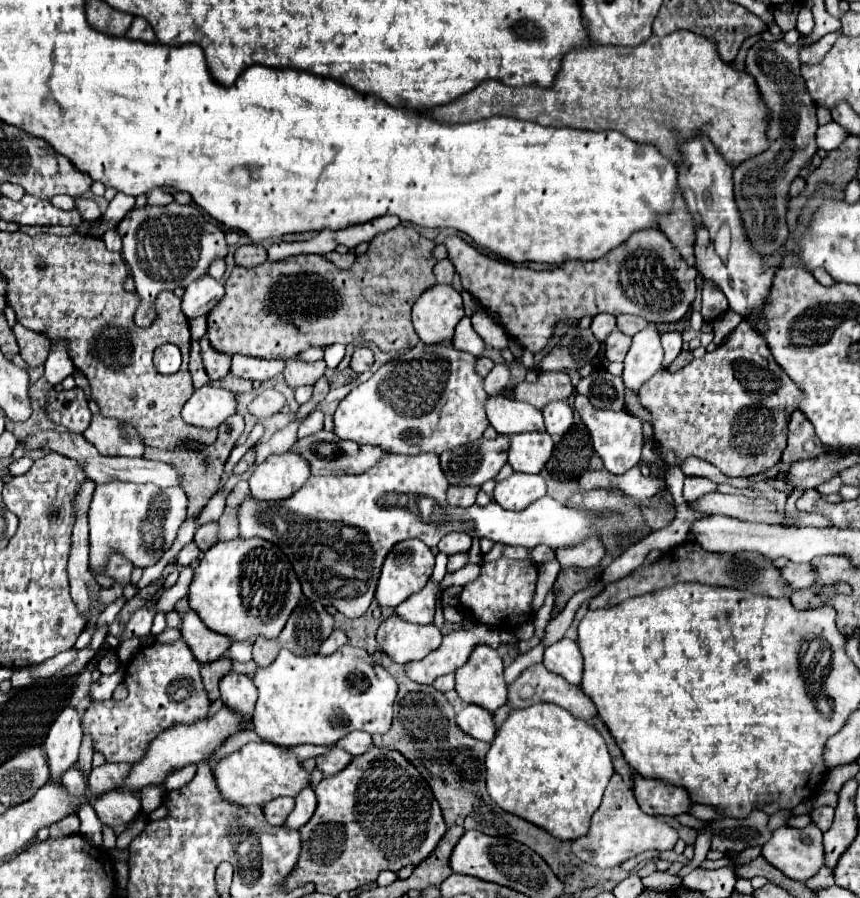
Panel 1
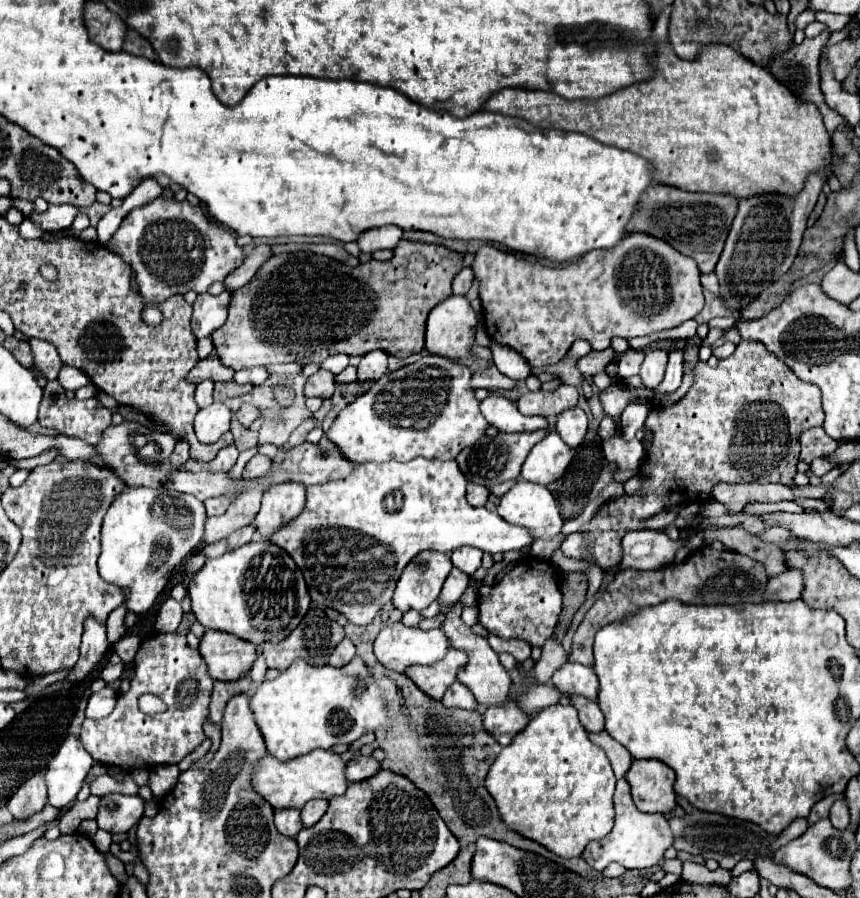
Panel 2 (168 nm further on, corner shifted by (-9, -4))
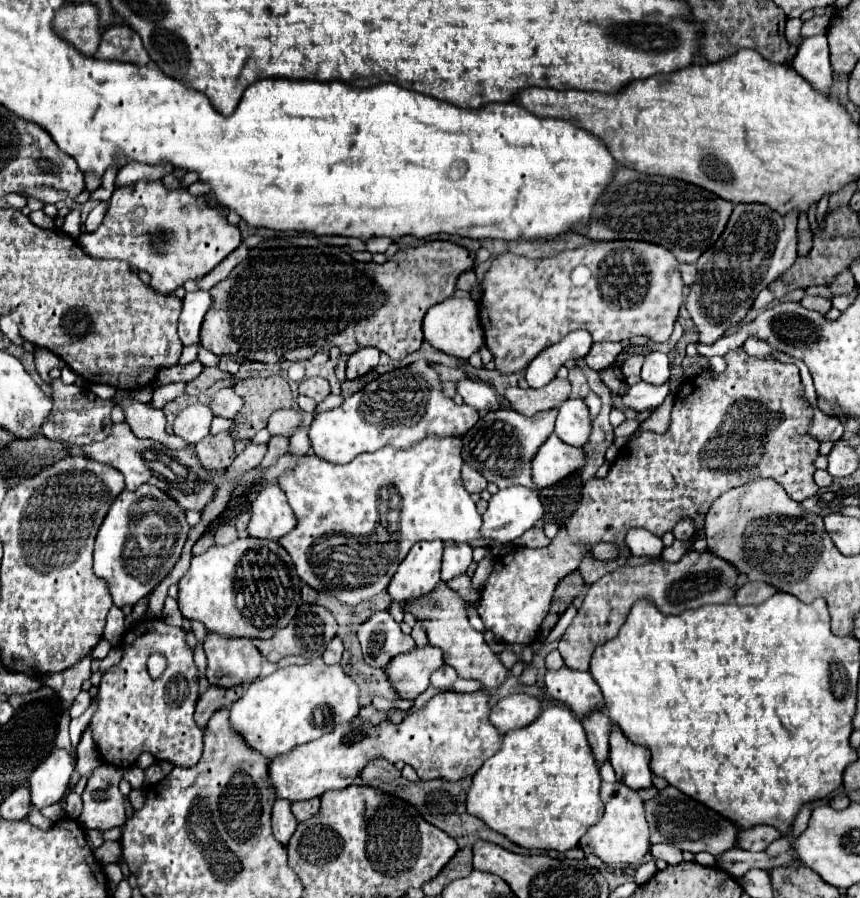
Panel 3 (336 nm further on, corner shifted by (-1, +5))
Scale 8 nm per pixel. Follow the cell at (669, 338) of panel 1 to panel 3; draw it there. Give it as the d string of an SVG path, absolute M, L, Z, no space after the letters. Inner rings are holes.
M638 382L628 388L628 392L622 398L622 406L630 408L634 412L644 412L644 410L654 410L664 402L668 396L668 384L662 384L658 388L652 388L652 384Z

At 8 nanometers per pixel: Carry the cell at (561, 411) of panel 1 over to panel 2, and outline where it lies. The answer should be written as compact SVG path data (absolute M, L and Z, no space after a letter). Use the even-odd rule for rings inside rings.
M580 407L566 409L556 419L556 431L570 447L578 447L582 443L582 439L586 437L586 429L588 429L588 419Z

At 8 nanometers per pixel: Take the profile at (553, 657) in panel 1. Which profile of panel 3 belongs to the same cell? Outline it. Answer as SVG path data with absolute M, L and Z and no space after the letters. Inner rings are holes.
M568 668L556 672L550 670L544 682L548 694L568 706L576 716L584 718L604 706L604 696L590 672L578 672Z

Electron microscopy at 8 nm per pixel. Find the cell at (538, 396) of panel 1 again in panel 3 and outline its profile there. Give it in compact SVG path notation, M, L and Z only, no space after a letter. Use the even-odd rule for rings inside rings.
M554 378L544 388L506 388L504 398L510 402L510 408L524 414L534 416L544 410L558 408L570 396L570 382L562 378Z

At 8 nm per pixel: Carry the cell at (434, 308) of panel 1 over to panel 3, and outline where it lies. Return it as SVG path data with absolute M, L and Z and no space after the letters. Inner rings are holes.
M448 298L432 306L424 318L424 338L440 352L458 360L468 360L484 344L484 332L478 320L478 304L472 298Z

